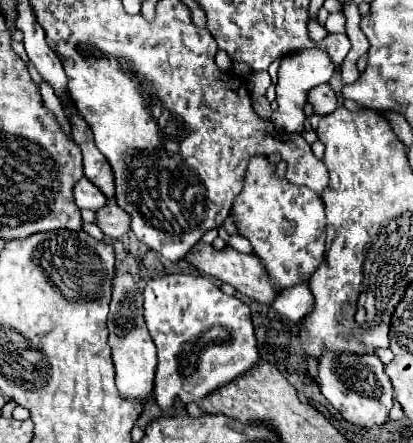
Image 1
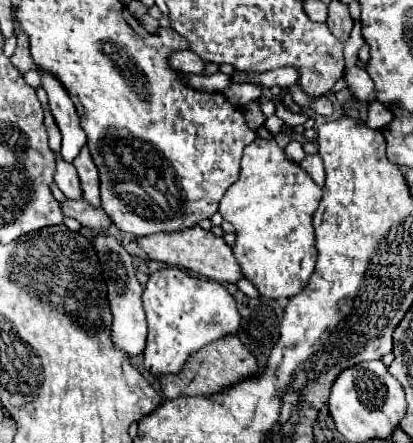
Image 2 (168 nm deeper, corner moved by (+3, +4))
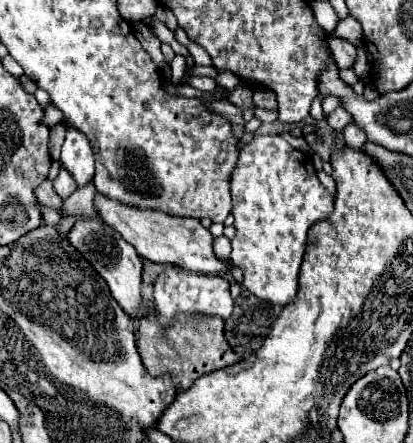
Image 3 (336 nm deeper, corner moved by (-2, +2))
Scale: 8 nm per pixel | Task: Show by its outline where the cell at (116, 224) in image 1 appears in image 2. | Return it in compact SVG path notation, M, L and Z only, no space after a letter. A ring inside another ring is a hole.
M66 200L62 204L62 212L70 218L76 218L82 226L92 228L96 232L106 232L112 226L110 216L106 216L106 212L102 212L100 208L86 204L86 200Z

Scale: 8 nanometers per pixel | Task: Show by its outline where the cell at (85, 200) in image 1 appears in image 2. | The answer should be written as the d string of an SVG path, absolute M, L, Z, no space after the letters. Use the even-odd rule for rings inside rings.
M58 160L56 174L54 174L54 182L66 194L66 198L70 198L70 200L80 200L82 198L80 180L78 180L76 168L72 164L68 164L64 160Z

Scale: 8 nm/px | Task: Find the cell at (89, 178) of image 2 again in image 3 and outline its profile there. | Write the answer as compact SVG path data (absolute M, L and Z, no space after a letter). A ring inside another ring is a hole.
M89 182L83 188L77 188L77 192L73 192L69 198L63 200L61 206L61 216L75 216L75 218L97 218L97 212L93 208L93 196L95 196L95 184Z

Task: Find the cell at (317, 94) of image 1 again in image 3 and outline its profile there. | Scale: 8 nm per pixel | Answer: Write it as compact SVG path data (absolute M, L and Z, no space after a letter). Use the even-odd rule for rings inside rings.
M337 108L335 112L331 112L331 114L327 116L327 124L329 124L333 130L337 130L337 132L341 132L349 122L353 122L353 118L351 118L351 114L347 114L343 108Z

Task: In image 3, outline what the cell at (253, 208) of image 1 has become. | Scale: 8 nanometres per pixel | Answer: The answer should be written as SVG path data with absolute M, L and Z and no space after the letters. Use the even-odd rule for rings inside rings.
M277 134L255 136L241 150L235 170L231 172L231 200L231 214L235 216L233 226L237 230L231 238L231 264L243 270L243 286L257 298L267 300L271 304L289 304L297 294L297 278L307 248L307 232L313 226L313 222L319 222L319 218L329 218L333 210L333 198L319 182L317 172L313 168L313 160Z

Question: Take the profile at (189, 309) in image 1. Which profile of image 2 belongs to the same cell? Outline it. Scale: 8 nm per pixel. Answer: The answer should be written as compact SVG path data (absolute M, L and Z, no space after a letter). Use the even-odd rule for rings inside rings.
M180 268L154 272L144 288L142 300L148 318L144 368L154 376L180 374L194 352L224 336L238 334L240 328L240 314L232 294L220 282L190 276Z

